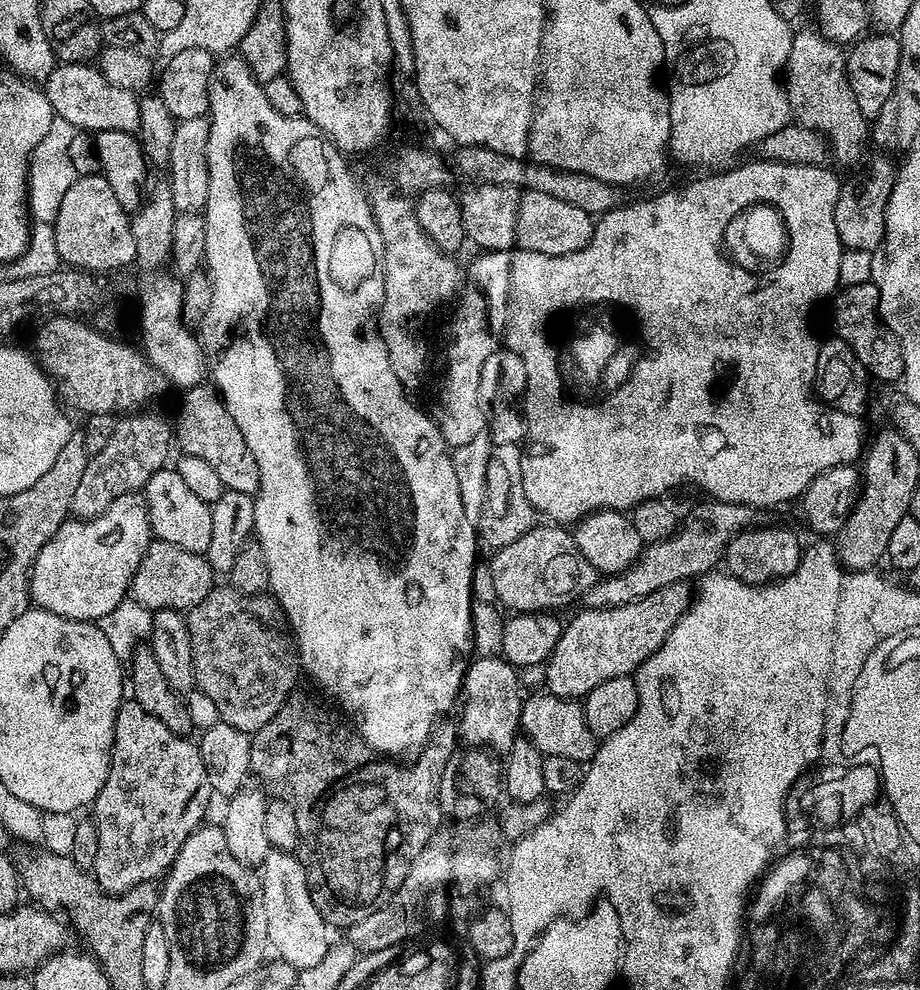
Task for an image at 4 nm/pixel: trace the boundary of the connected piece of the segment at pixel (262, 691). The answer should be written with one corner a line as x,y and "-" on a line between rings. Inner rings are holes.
231,586
223,587
213,587
210,594
186,614
196,688
217,707
221,723
251,735
266,726
295,691
294,686
300,675
299,653
287,616
275,597
263,593
244,595

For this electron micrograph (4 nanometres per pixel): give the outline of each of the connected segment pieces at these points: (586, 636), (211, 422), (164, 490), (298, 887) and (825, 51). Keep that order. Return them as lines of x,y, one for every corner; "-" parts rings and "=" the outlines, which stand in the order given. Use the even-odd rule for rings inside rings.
679,580
670,586
662,586
662,590
654,590
654,594
646,594
629,604
613,608
584,608
569,624
563,625
558,646
554,646
551,656
544,664
544,684
547,691
562,700
583,698
594,686
602,681
619,676
632,676
636,669
650,660
662,645
668,642
668,635
676,628
676,624
684,619
684,613
689,611
694,600
692,592
685,581
=
208,382
187,389
183,396
180,413
174,419
174,440
178,448
180,444
179,451
183,455
210,462
227,491
255,497
260,488
258,462
254,462
254,454
250,454
250,446
246,446
246,438
242,438
242,430
238,430
238,422
234,422
230,410
225,406
224,397
=
165,466
158,469
150,482
144,484
142,495
148,507
148,517
155,539
170,542
173,546
182,546
182,550
207,553
210,546
212,509
187,488
186,482
182,482
182,474
178,474
175,467
=
269,852
262,865
262,883
269,945
280,951
277,952
279,959
290,962
297,970
318,966
330,947
330,926
322,918
318,906
314,906
303,859
291,852
=
815,27
804,28
797,36
795,33
788,46
788,60
782,69
782,84
788,94
791,119
797,125
820,133
827,140
831,155
836,155
838,163
859,165
860,155
864,152
864,139
867,141
870,136
870,124
862,110
858,110
858,102
854,102
854,90
850,90
846,56
841,45
827,40

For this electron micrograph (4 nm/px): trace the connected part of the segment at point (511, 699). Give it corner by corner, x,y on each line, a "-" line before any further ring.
499,655
473,659
464,675
462,703
458,708
459,739
474,748
491,750
496,754
508,753
520,732
520,690
517,669
507,660

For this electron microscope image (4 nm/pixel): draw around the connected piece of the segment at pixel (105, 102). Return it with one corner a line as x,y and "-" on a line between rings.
57,63
43,85
43,89
48,96
53,113
59,119
73,124
78,130
95,134
106,130
135,133
139,129
140,101
137,93
122,90
122,86
114,86
114,82
106,82
99,67
91,63

